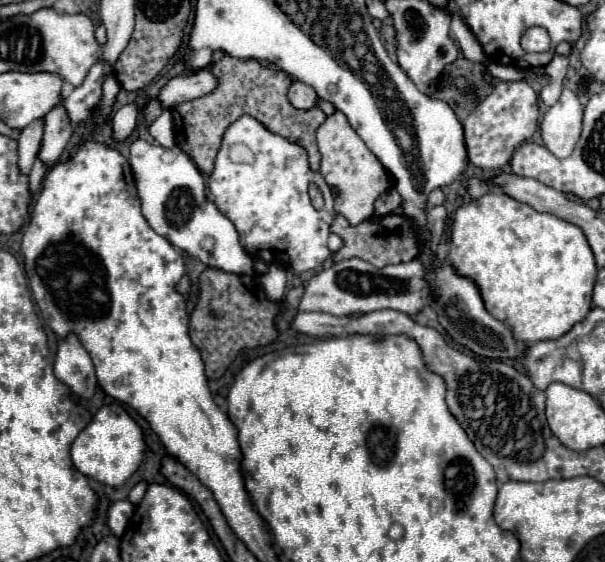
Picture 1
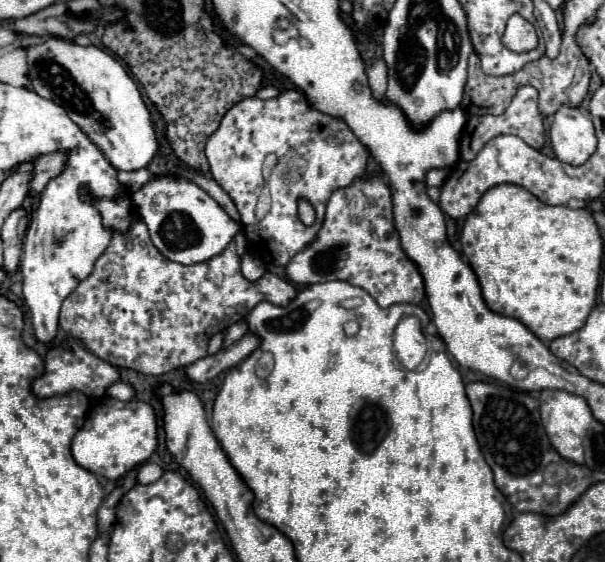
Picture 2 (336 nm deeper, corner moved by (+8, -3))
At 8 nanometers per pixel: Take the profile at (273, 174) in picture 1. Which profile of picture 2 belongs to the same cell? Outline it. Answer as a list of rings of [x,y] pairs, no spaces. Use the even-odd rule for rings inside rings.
[[[288,89],[268,101],[246,97],[236,103],[210,135],[206,158],[214,181],[230,195],[242,225],[250,229],[246,231],[246,241],[266,263],[286,265],[286,261],[314,241],[332,191],[348,187],[356,177],[366,173],[368,151],[342,119],[314,109],[302,91]],[[268,153],[278,157],[270,175],[272,209],[264,219],[256,219],[256,203],[266,183],[262,163]],[[300,199],[306,199],[316,211],[316,221],[310,227],[298,221]]]

